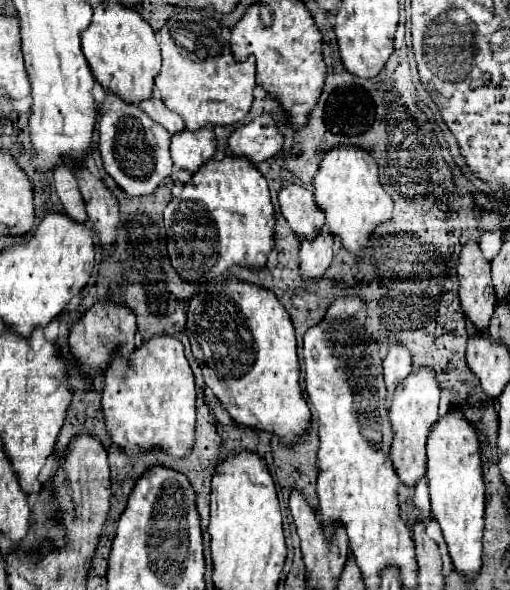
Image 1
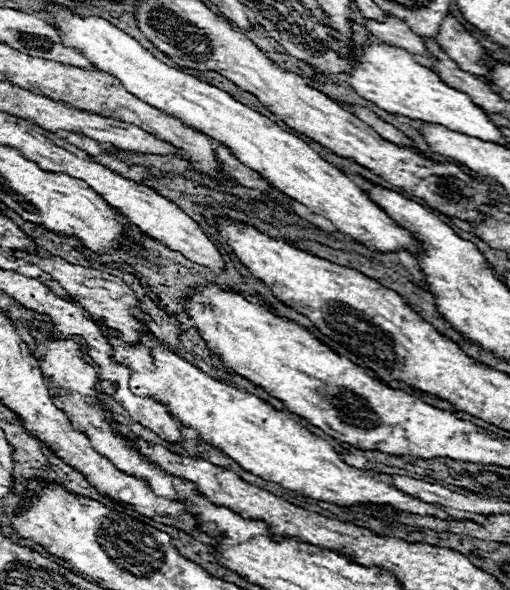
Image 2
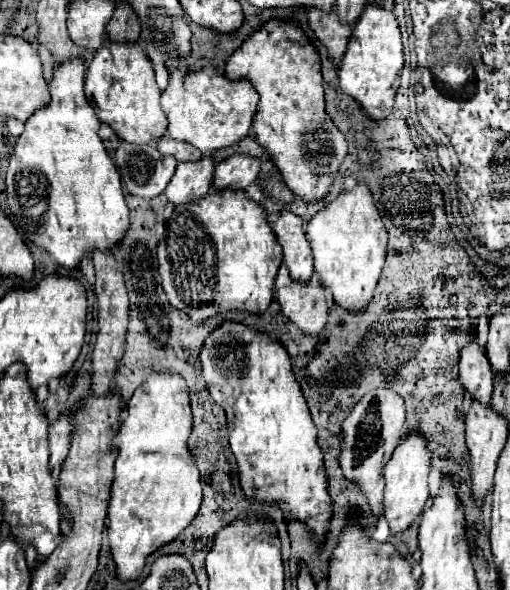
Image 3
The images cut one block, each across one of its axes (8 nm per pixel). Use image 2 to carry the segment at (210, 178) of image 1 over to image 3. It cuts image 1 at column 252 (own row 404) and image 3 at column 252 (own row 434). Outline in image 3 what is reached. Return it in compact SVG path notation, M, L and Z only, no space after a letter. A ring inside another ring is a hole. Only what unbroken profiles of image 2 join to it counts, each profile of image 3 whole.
M224 190L224 194L208 194L196 204L178 206L164 228L164 238L158 244L158 270L162 288L174 308L186 312L196 322L208 322L222 312L242 310L262 314L270 306L274 280L282 264L282 246L278 246L272 226L266 222L264 208L250 200L246 192Z

